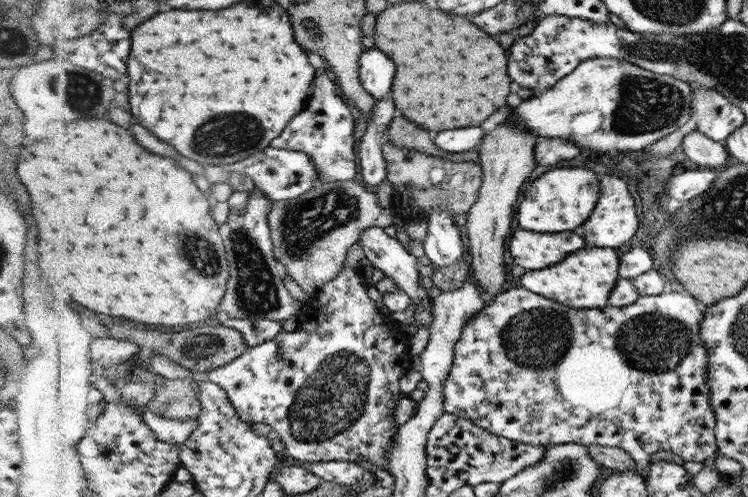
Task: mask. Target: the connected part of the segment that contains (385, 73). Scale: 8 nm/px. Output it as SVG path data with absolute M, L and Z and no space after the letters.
M366 49L359 57L359 80L362 88L375 100L383 100L390 92L394 78L394 62L380 50Z

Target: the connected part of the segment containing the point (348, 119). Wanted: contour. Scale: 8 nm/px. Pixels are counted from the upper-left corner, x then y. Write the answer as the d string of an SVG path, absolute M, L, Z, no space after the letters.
M320 75L320 78L316 78L316 90L312 94L312 102L308 104L308 110L296 116L296 122L292 122L286 132L272 141L271 146L306 153L318 167L321 183L354 180L356 154L352 108L344 98L338 98L336 86L328 76Z

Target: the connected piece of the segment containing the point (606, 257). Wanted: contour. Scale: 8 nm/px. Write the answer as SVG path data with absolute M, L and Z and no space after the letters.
M588 247L578 250L568 257L568 262L560 261L560 266L550 270L526 272L516 283L526 290L544 295L544 298L556 298L556 302L572 308L594 309L608 304L611 293L615 290L618 278L618 256L612 248Z

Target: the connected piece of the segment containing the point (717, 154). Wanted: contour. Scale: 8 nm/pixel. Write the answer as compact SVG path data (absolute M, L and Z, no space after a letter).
M699 131L684 136L682 142L684 154L700 168L722 170L728 163L728 152L724 142L716 142Z

